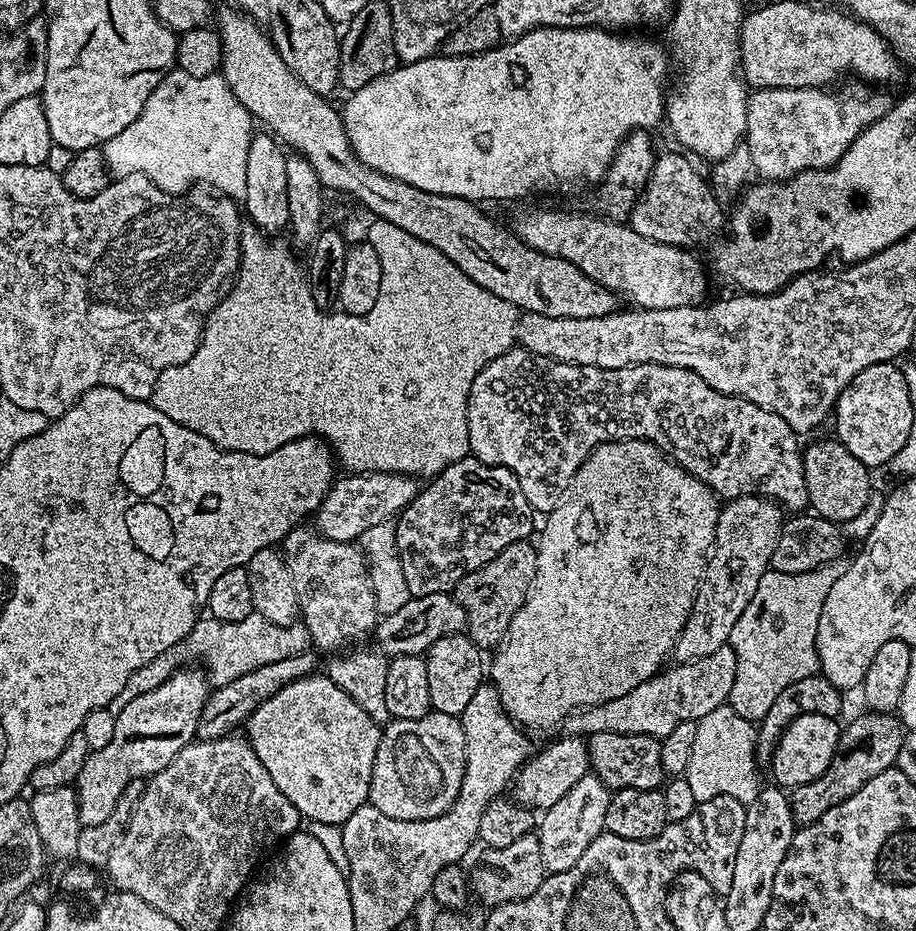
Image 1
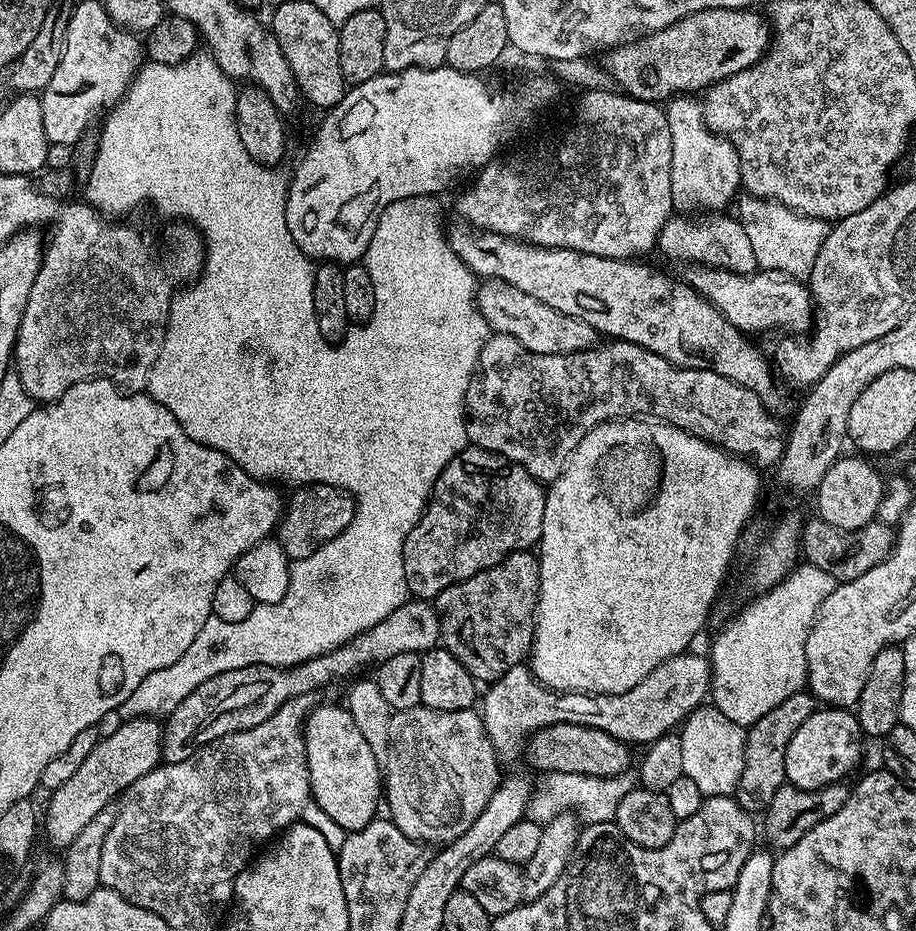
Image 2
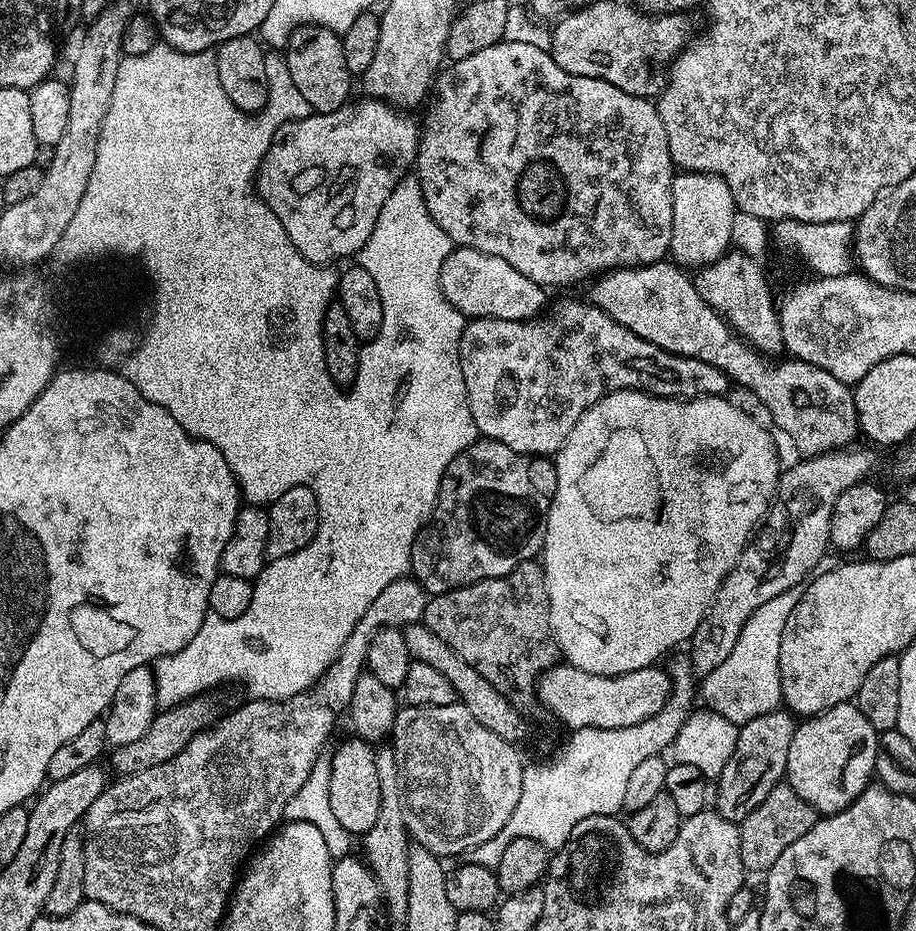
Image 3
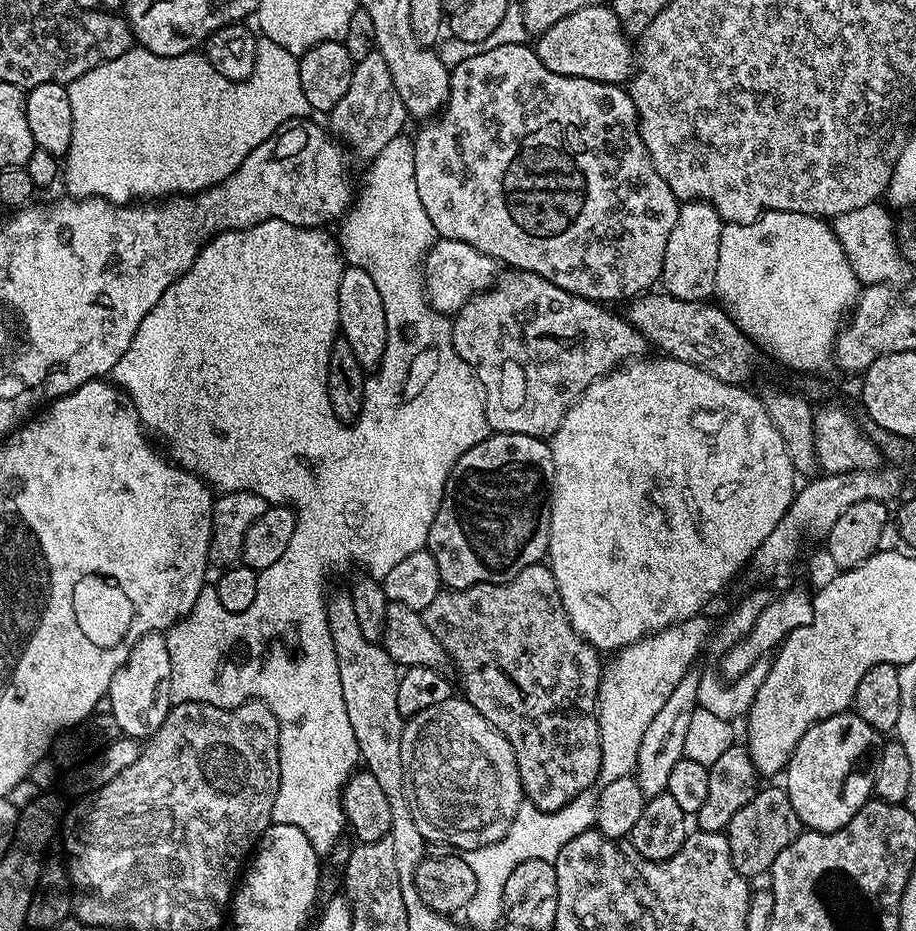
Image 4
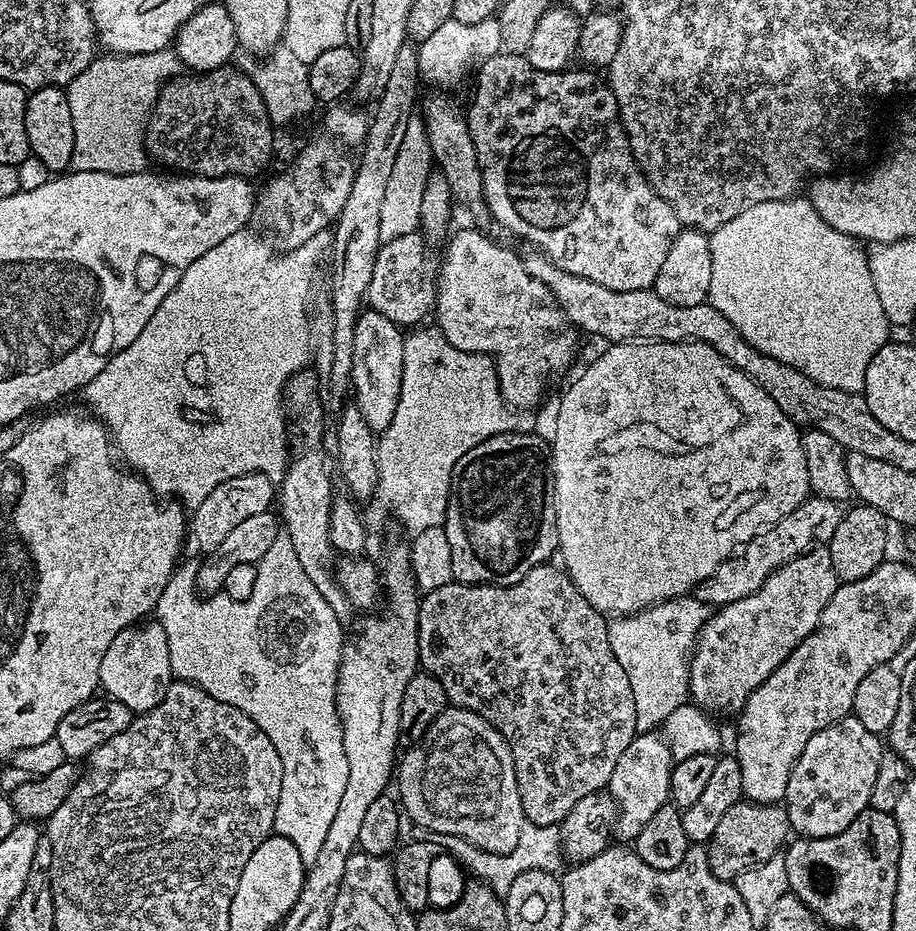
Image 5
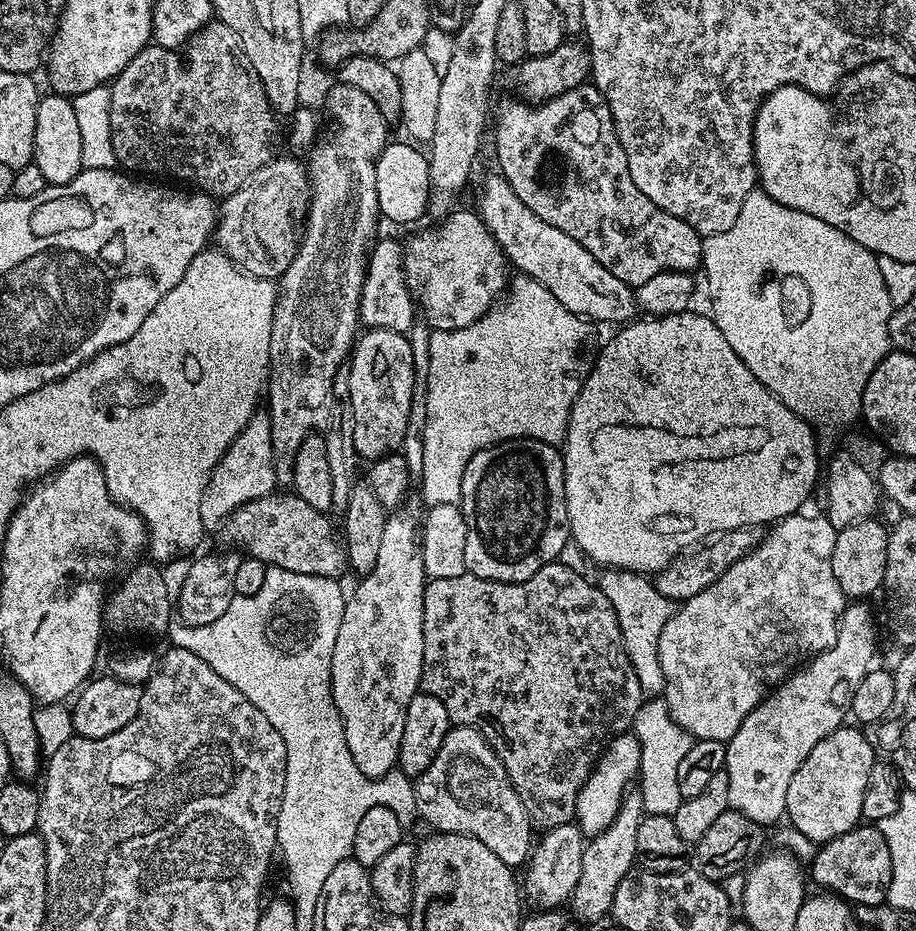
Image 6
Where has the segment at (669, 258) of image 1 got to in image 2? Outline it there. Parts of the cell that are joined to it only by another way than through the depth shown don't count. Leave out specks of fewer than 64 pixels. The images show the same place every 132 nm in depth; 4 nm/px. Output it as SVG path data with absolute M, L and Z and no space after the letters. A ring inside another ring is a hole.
M692 266L687 271L682 276L683 283L709 300L734 327L745 334L772 332L775 328L780 334L804 334L814 323L812 294L795 276L787 276L769 268L746 276L703 266Z

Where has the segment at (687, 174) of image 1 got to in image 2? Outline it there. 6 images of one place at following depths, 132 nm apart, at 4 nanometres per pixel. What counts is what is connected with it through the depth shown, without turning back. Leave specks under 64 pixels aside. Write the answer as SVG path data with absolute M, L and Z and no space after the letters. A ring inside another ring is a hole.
M673 214L662 226L658 241L658 252L669 256L672 260L685 260L688 266L703 266L705 268L721 268L726 272L737 272L743 276L757 271L758 265L754 258L754 249L750 247L750 238L746 230L742 230L739 220L732 214L704 214L701 220L688 220L687 215Z

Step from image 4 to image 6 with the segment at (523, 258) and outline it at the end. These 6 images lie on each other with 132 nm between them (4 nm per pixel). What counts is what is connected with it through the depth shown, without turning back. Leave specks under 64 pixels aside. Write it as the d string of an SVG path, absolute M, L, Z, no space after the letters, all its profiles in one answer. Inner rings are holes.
M585 82L579 84L574 90L566 90L566 94L558 94L554 98L533 104L512 100L506 101L501 106L500 117L496 120L496 160L500 163L498 171L506 178L506 182L510 182L514 194L518 194L518 198L522 198L522 202L526 206L530 206L530 210L534 214L538 214L538 218L542 218L542 222L550 222L550 226L558 226L558 230L570 234L570 238L574 238L574 242L582 242L582 246L586 246L586 250L590 250L590 254L594 254L594 258L598 258L598 262L602 262L602 266L606 266L606 270L610 270L610 274L614 274L614 278L622 278L622 282L633 286L642 282L650 282L650 278L654 278L654 274L663 272L692 274L695 273L695 268L697 271L701 267L704 259L704 241L700 233L694 231L690 226L686 226L686 222L682 222L682 218L674 218L674 214L666 214L666 210L654 206L654 202L650 202L650 198L646 198L646 194L642 194L642 190L638 190L638 186L634 186L634 178L630 178L630 166L626 166L626 150L622 150L622 142L618 142L610 106L595 84Z

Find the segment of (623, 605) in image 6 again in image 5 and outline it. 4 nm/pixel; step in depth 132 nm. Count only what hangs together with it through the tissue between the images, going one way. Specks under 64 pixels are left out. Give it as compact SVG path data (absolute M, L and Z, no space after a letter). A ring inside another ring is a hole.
M695 595L679 596L631 616L613 619L608 625L610 650L630 678L634 694L637 733L659 729L678 706L689 703L688 662L696 639L710 615L709 605Z

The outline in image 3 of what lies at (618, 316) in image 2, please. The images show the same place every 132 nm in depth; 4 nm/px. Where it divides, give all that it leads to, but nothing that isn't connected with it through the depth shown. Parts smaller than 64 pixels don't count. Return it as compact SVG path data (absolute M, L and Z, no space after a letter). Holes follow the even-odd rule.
M661 262L643 264L640 268L613 268L612 271L595 277L590 287L591 304L610 314L610 318L626 326L626 330L638 334L638 338L654 342L654 346L666 350L672 356L685 356L698 362L706 362L727 374L733 385L741 384L742 387L749 388L760 399L761 406L772 415L773 422L792 439L792 444L800 451L801 457L820 456L824 452L849 447L855 441L852 439L861 435L856 398L849 385L843 384L838 378L834 378L834 374L810 362L795 358L773 358L756 351L704 301L702 294L698 294L695 279L679 264Z

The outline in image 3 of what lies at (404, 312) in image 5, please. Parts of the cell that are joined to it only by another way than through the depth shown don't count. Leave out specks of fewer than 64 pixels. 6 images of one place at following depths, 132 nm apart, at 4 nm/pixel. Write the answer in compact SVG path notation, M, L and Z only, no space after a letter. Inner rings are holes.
M453 247L445 258L440 275L442 294L466 318L502 318L503 320L535 320L545 311L545 289L530 282L526 274L518 274L510 262L482 254L482 250Z

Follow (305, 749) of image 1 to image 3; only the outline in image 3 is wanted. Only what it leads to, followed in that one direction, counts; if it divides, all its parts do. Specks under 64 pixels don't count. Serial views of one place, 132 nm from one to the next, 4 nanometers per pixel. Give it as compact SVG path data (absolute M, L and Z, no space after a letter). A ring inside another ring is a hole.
M351 738L344 740L330 756L330 810L334 810L334 818L342 822L346 831L363 834L374 826L378 818L378 802L382 802L380 779L376 765L376 748L367 740Z

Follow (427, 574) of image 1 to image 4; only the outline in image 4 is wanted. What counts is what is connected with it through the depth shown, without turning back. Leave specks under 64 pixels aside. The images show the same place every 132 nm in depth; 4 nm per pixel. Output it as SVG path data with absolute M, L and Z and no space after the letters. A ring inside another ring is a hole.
M492 432L482 442L478 442L452 467L448 481L444 483L444 497L438 506L438 514L434 514L434 522L430 526L426 550L438 562L438 574L441 585L445 589L469 588L475 584L505 584L514 579L526 566L541 563L545 559L550 538L550 514L552 513L552 483L554 482L554 458L547 439L526 434L510 434L509 432Z

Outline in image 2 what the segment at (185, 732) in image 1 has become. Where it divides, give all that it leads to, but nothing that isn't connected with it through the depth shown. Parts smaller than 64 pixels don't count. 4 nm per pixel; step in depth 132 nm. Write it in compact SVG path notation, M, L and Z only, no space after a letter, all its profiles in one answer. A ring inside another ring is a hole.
M133 718L123 721L116 734L101 739L90 750L86 762L78 766L78 774L73 774L58 790L48 797L48 813L42 816L42 832L59 850L66 850L78 833L84 829L108 804L113 803L138 778L159 768L164 751L164 729L156 718Z

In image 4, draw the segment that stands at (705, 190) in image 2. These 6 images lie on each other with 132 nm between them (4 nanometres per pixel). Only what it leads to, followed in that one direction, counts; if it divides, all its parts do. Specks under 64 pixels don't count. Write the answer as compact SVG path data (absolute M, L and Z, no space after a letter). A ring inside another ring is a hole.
M703 200L681 203L678 222L674 222L674 230L670 230L670 239L666 242L666 258L662 262L662 274L659 279L667 295L686 302L704 302L715 293L718 246L722 242L724 225L714 206L705 204Z

